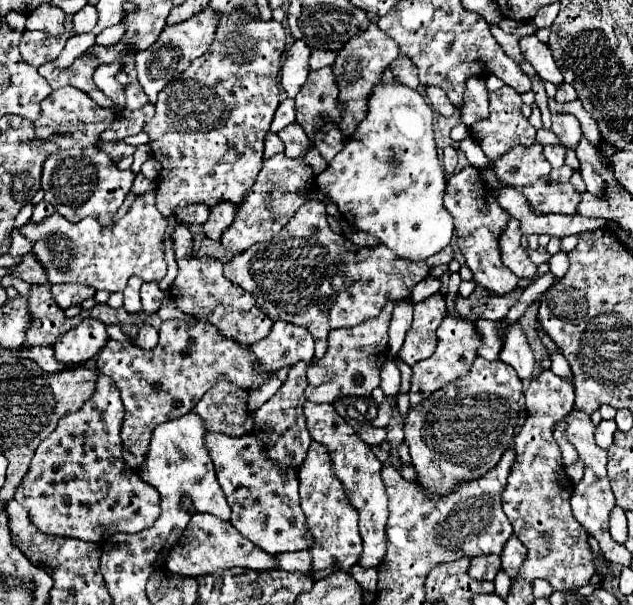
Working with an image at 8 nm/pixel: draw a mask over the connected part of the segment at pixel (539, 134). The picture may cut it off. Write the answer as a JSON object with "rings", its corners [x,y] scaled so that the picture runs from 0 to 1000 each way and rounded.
{"rings":[[[859,212],[848,215],[847,218],[847,235],[861,240],[878,240],[889,236],[883,231],[883,228],[870,217]]]}

